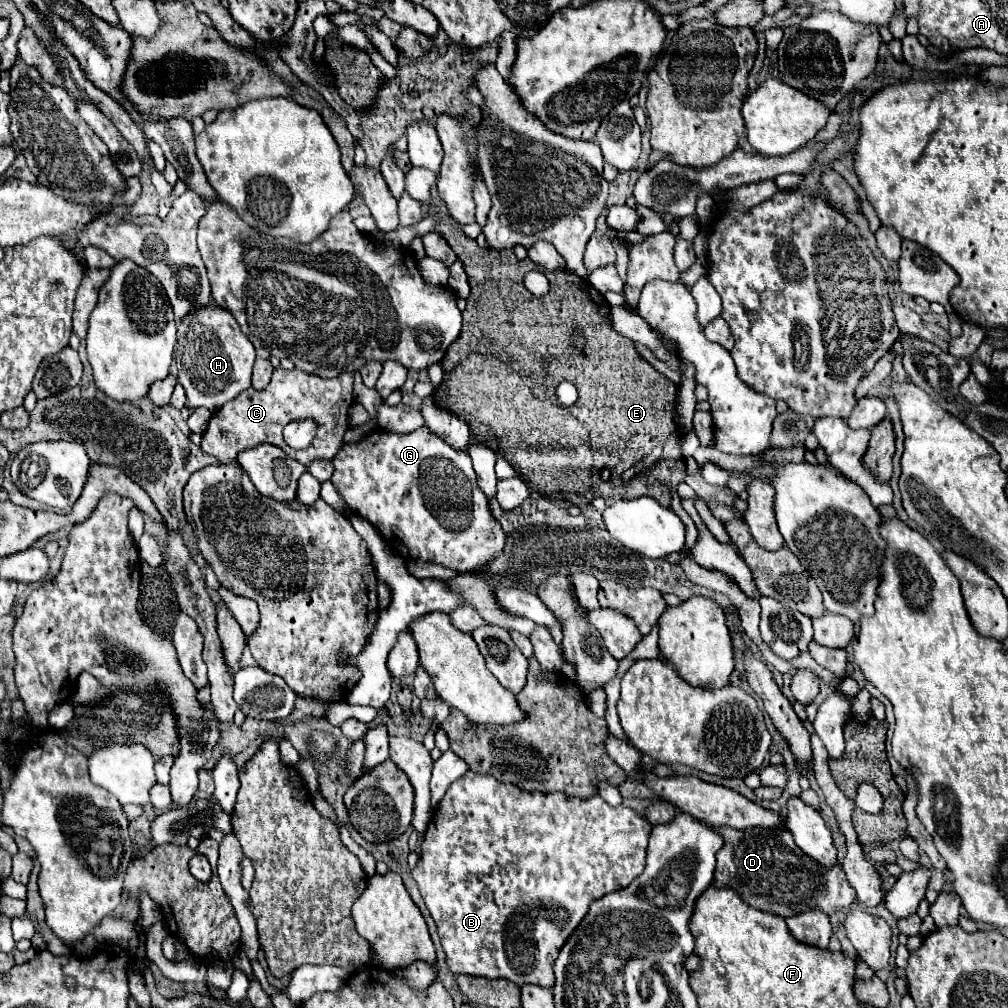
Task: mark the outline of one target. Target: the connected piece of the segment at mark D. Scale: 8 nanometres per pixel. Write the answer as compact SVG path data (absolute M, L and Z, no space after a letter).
M716 828L716 832L722 836L724 846L716 856L718 864L712 884L716 888L732 888L746 904L758 910L782 918L790 918L806 910L834 914L840 908L850 908L858 900L842 866L838 862L832 868L816 864L816 860L800 852L786 828Z

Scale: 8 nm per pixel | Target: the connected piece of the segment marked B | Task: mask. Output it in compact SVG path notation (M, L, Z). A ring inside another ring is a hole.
M466 772L462 778L450 784L448 792L438 804L438 810L434 812L428 830L422 840L422 854L418 866L412 870L412 876L420 888L420 894L426 902L426 908L430 910L436 926L438 936L446 952L448 968L454 974L470 974L470 976L484 976L484 978L506 978L518 986L522 984L538 984L544 988L552 988L554 976L552 976L552 964L558 956L558 950L564 946L566 938L572 934L572 930L580 924L580 920L586 916L588 906L592 900L598 900L614 890L626 888L636 876L642 874L646 864L646 846L652 832L652 824L646 820L646 816L638 814L636 810L628 806L610 806L600 796L594 796L590 800L584 798L570 798L562 792L524 792L514 784L504 784L494 780L492 776L482 776L476 772Z

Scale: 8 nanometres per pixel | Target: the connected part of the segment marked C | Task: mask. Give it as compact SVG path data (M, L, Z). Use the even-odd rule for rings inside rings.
M276 368L272 374L270 384L264 390L248 388L236 396L236 400L230 400L220 410L216 410L208 422L206 432L202 434L200 448L206 454L216 456L222 464L232 464L236 460L236 454L246 448L254 448L262 442L274 444L286 452L288 458L308 466L314 460L332 460L336 452L344 446L344 432L348 430L346 414L348 408L354 404L354 374L342 372L336 378L324 380L320 376L306 374L298 368L284 370ZM298 418L312 418L318 422L318 434L310 448L306 450L292 450L284 438L282 428Z

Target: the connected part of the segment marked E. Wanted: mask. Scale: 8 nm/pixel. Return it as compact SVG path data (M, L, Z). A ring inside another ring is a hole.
M432 190L432 206L428 210L440 216L436 232L448 240L458 260L462 260L472 288L468 306L464 310L462 332L440 362L444 378L432 394L434 402L444 410L454 412L454 416L460 416L460 420L470 426L474 440L488 444L488 448L494 448L496 454L510 460L510 466L526 482L532 496L544 496L568 504L576 504L576 500L592 502L594 498L632 500L652 496L664 508L670 508L670 492L676 490L686 476L686 464L680 452L684 436L674 420L678 386L660 376L646 360L638 356L634 342L612 328L610 316L604 312L610 310L610 304L598 290L592 288L592 284L588 284L588 280L574 276L568 270L550 272L534 264L530 258L518 260L512 250L480 248L476 240L458 230L458 222L446 214L436 190ZM530 270L538 270L550 280L550 292L546 296L532 296L524 288L522 280ZM574 328L580 328L586 334L588 344L584 352L574 352L570 348L570 334ZM564 380L572 382L578 390L578 400L570 406L556 398L556 388ZM658 445L664 448L660 460L656 460L642 474L622 480L624 470L642 461ZM602 468L612 470L612 480L600 478Z

